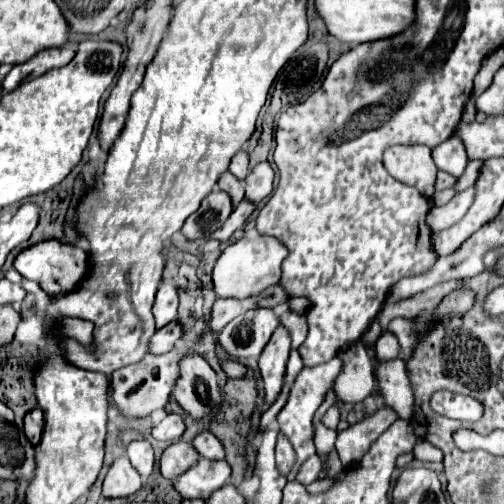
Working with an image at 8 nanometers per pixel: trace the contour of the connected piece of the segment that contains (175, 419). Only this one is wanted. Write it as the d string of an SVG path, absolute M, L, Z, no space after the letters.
M168 414L158 426L152 428L152 436L154 436L156 440L174 442L174 440L178 440L178 438L182 436L184 428L186 428L186 426L184 426L182 416L178 416L178 414Z

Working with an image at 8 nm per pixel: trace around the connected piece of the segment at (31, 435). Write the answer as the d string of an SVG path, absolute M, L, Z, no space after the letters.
M34 408L32 412L28 412L24 416L24 434L32 446L36 446L40 442L42 430L44 430L44 414L40 408Z

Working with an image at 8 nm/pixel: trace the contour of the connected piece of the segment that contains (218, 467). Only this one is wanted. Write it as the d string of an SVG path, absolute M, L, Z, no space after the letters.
M200 458L190 470L172 480L182 498L206 500L216 488L222 488L230 476L230 466L224 460Z

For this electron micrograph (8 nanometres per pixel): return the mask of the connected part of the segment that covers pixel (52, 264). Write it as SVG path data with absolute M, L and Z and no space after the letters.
M46 240L46 242L34 244L26 250L22 250L14 260L14 268L26 280L38 282L40 288L50 296L68 294L70 290L76 288L80 278L84 278L86 272L88 272L88 252L84 252L82 248L76 248L72 244L60 242L60 240Z

